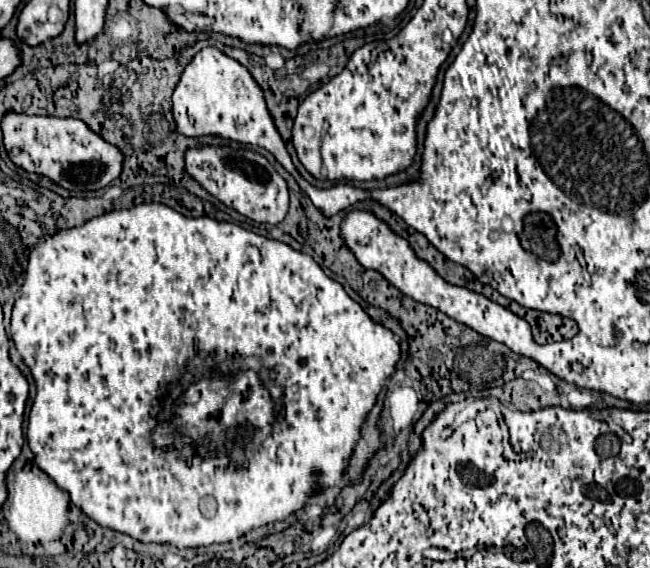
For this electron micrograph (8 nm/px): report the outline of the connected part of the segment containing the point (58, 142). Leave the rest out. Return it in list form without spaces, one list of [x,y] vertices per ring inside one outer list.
[[[8,112],[2,118],[2,132],[8,156],[16,166],[28,172],[44,174],[66,190],[100,190],[116,180],[122,172],[124,154],[120,148],[112,146],[102,136],[92,132],[82,120]]]

